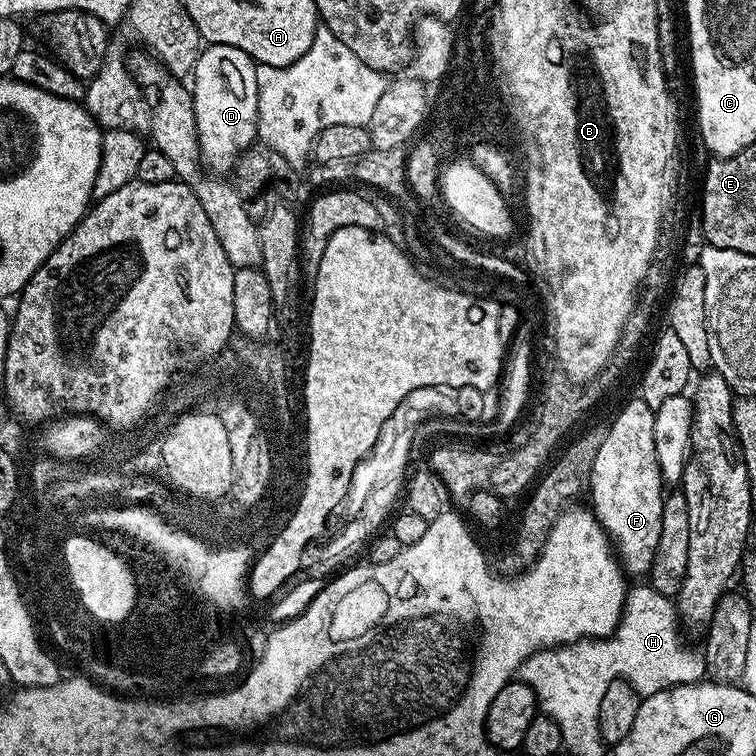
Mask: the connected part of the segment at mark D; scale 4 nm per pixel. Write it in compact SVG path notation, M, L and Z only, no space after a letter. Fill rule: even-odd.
M225 44L207 45L196 59L190 91L202 163L213 174L231 173L241 153L257 143L256 119L260 91L256 81L256 65L256 61L242 50Z

